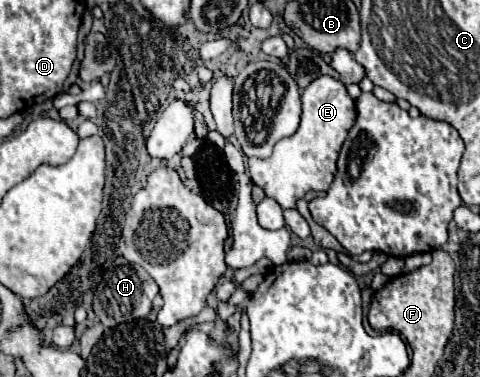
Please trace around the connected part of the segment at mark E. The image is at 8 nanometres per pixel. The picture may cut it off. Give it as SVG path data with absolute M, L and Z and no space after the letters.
M332 76L316 78L316 82L312 82L302 92L302 122L298 132L290 138L280 140L274 146L270 158L248 160L252 182L260 186L268 198L274 198L282 208L296 208L296 202L304 198L308 190L326 192L334 182L338 152L354 122L356 106L346 86Z

